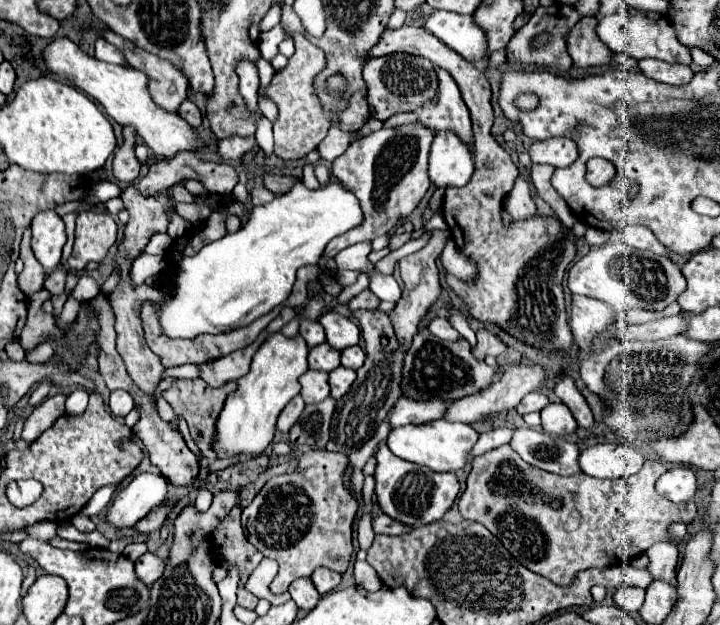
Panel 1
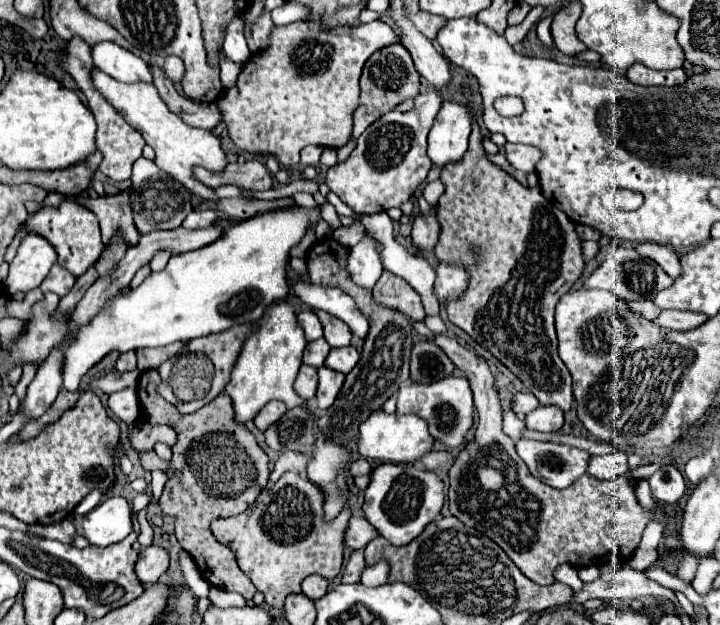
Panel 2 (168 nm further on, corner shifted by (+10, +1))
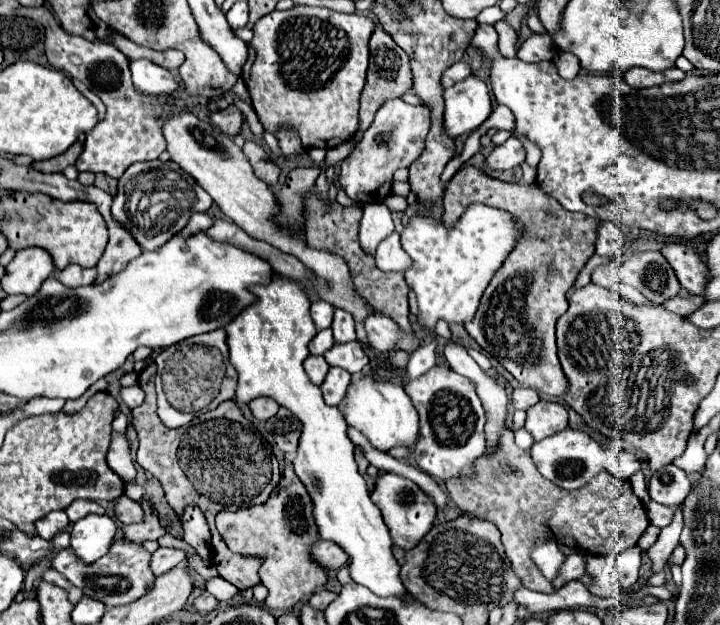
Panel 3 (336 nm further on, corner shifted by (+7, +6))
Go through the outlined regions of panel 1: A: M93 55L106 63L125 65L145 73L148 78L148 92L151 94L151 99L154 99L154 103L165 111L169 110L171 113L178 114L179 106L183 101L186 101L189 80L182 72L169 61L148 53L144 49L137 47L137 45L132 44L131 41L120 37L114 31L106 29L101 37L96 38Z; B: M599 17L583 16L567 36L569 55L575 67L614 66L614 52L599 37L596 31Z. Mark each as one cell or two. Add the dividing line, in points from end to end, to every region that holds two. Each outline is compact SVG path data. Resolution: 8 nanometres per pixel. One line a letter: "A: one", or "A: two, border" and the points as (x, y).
A: two, border (101, 37), (120, 51), (125, 64)
B: one

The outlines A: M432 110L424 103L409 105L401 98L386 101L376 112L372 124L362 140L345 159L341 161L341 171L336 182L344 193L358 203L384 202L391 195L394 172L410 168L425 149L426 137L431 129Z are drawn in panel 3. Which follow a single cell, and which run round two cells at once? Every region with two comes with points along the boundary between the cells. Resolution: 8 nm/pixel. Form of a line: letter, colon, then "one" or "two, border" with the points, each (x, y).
A: one

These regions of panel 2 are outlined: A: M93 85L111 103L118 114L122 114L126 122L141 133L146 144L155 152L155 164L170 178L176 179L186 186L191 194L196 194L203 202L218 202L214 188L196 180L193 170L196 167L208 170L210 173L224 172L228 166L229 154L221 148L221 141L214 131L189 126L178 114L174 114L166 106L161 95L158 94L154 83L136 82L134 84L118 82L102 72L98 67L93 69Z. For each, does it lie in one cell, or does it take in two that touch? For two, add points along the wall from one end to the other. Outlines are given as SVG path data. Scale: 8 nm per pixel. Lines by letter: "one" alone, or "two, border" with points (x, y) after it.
A: one

